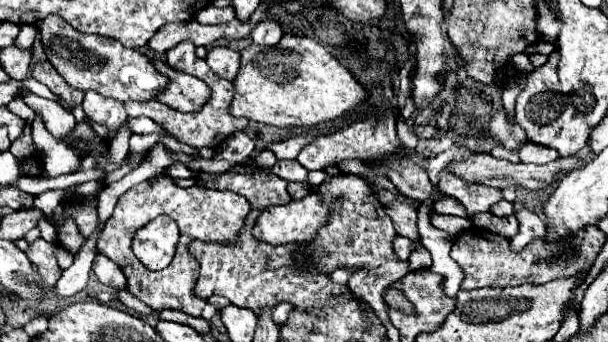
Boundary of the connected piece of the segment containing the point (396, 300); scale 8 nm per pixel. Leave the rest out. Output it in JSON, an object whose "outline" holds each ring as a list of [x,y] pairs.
{"outline":[[[395,287],[383,291],[383,301],[387,307],[399,307],[399,311],[411,311],[411,303],[407,303],[407,299],[403,299],[403,295],[395,291]]]}

